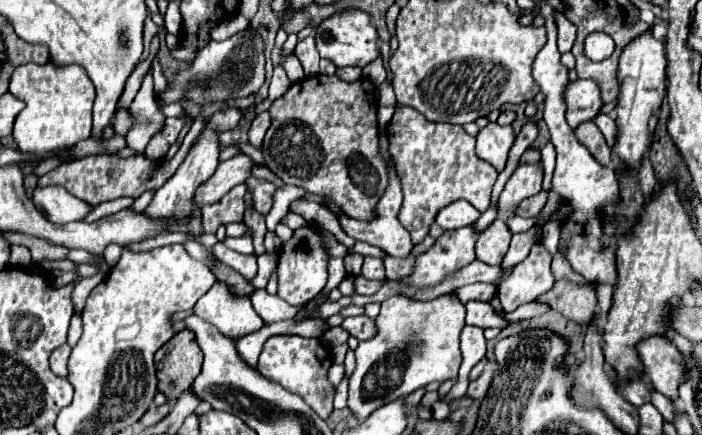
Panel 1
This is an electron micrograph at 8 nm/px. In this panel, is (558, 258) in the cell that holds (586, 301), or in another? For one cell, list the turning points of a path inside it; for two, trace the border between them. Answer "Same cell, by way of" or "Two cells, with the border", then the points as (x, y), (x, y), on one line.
Two cells, with the border (556, 283), (557, 281), (561, 280), (571, 281), (572, 283), (581, 283), (582, 285), (583, 283), (588, 282)

